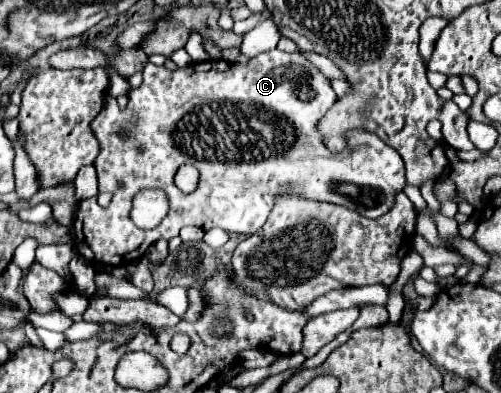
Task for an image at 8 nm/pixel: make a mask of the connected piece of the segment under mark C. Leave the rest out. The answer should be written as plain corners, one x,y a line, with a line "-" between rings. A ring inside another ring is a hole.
269,50
269,52
263,52
255,58
251,58
247,64
231,64
227,60
205,60
205,62
193,62
185,68
179,68
175,72
169,72
165,66
155,66
151,62
147,62
145,70
143,70
143,86
141,88
133,88
131,94
129,94
129,106
125,110
119,110
115,98
107,96
105,100
105,106
101,110
101,114
97,114
97,118
93,120
93,132
97,134
97,140
101,142
101,154
97,156
95,160
95,168
97,168
97,176
99,176
99,192
109,192
109,194
115,194
115,200
111,198
109,206
103,208
97,204
97,198
89,198
89,200
83,200
79,202
79,208
77,208
77,216
75,216
75,224
73,224
73,234
75,234
75,248
77,252
87,260
87,262
103,262
107,266
121,266
121,264
127,264
127,262
133,262
141,256
145,256
147,248
157,242
159,238
165,238
165,240
171,240
173,236
179,234
179,230
183,226
197,226
197,228
213,228
213,226
219,226
227,232
237,232
237,234
255,234
267,220
269,216
269,210
273,208
273,200
275,200
275,194
279,192
279,186
283,184
299,184
299,192
305,196
305,198
311,198
311,200
321,200
321,202
333,202
333,204
341,204
341,206
347,206
355,212
359,212
361,216
365,218
379,218
381,214
389,212
389,208
393,206
393,196
395,192
401,192
403,186
405,186
405,164
401,160
401,156
389,148
377,134
369,134
365,130
359,130
357,128
357,144
347,144
347,148
339,154
335,152
329,152
327,146
321,142
321,132
317,130
317,122
325,116
325,112
333,106
333,102
337,100
337,94
333,92
331,88
331,80
319,70
315,68
307,58
303,58
301,54
287,54
287,52
281,52
281,50
-
119,130
125,130
125,132
131,132
131,138
129,140
121,140
117,136
-
181,164
193,164
199,172
201,172
201,180
199,180
199,188
193,192
193,194
183,194
175,184
173,184
173,176
175,176
175,170
181,166
-
143,188
161,188
167,192
169,196
169,202
171,202
171,210
169,214
165,216
165,220
153,228
153,230
139,230
131,218
129,218
129,212
131,212
131,200
133,196
143,190

